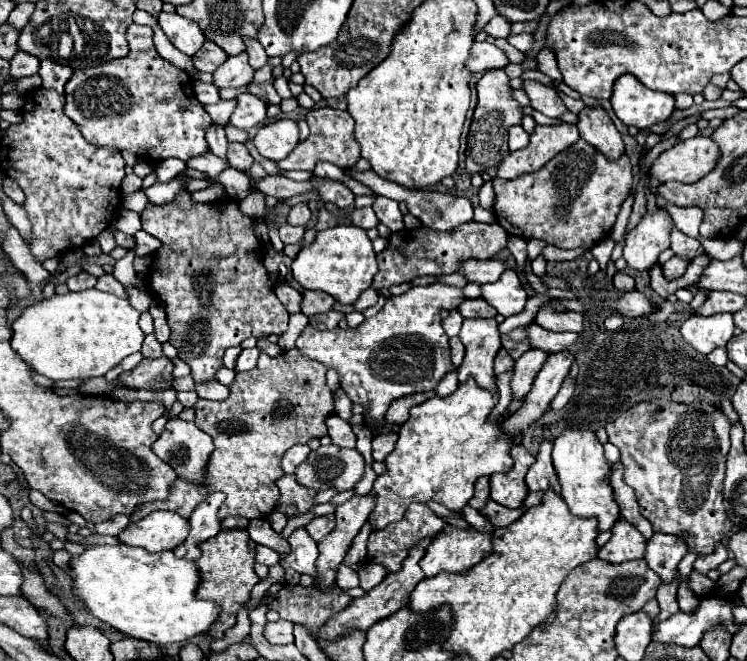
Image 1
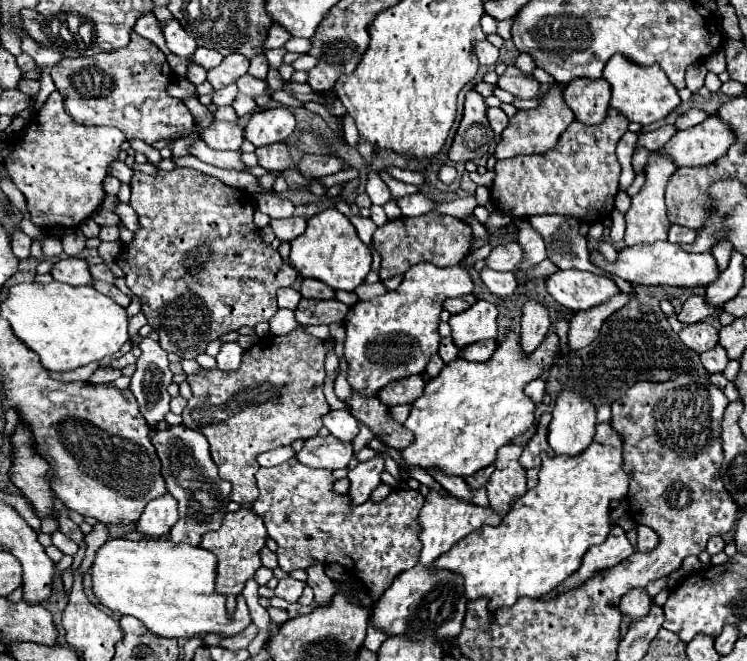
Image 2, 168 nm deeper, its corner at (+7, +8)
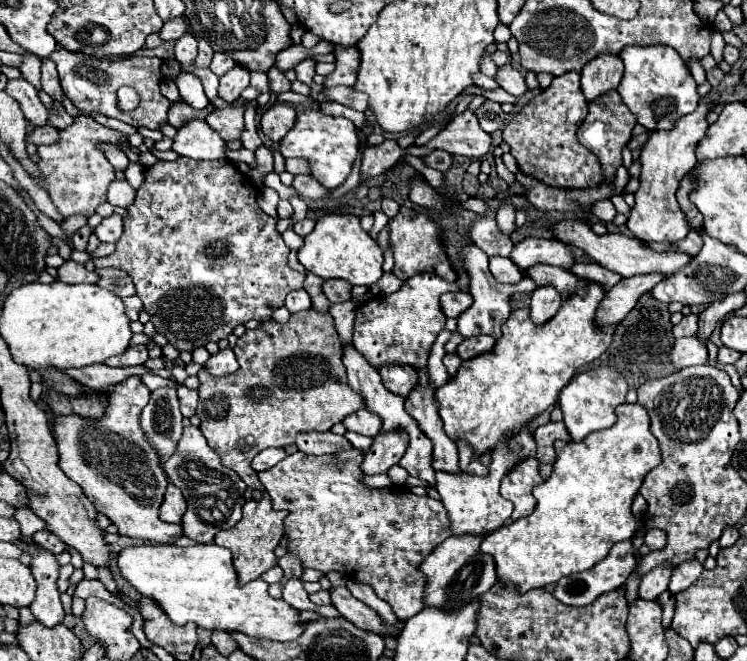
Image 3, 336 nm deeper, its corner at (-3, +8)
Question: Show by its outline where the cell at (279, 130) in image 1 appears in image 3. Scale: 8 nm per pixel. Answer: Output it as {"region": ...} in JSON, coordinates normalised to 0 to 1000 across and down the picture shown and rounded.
{"region":[[[369,156],[351,174],[348,195],[359,210],[375,213],[394,192],[394,183],[396,183],[396,168],[383,156]]]}

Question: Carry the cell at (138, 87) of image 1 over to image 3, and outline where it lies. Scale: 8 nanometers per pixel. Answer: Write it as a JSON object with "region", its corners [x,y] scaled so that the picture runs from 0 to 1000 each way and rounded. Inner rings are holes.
{"region":[[[78,74],[78,80],[72,80],[72,86],[67,86],[67,89],[72,89],[72,95],[75,95],[75,104],[80,110],[80,126],[83,126],[88,147],[110,171],[115,171],[115,174],[134,171],[134,174],[174,186],[179,192],[198,192],[198,195],[217,195],[217,189],[225,186],[225,168],[230,162],[230,153],[225,153],[214,141],[217,98],[220,98],[220,92],[214,86],[185,83],[185,86],[174,86],[174,89],[163,89],[163,92],[134,92],[134,89],[110,86],[104,80],[96,80],[88,74]],[[163,129],[182,135],[182,141],[187,144],[187,156],[177,168],[163,168],[158,162],[155,138]]]}

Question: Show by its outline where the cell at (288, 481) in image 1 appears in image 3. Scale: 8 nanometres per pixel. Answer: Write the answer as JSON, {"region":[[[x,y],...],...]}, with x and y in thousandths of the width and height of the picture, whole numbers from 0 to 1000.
{"region":[[[479,679],[450,685],[442,691],[420,691],[410,685],[386,688],[383,697],[348,713],[348,731],[356,737],[364,767],[380,770],[386,779],[380,785],[380,809],[386,812],[386,837],[404,849],[404,858],[423,861],[428,867],[455,864],[463,873],[482,876],[501,888],[503,900],[522,912],[525,924],[535,939],[549,936],[565,924],[565,873],[560,873],[560,855],[594,818],[602,812],[602,788],[592,758],[573,749],[560,752],[544,737],[517,737],[517,740],[490,740],[485,734],[485,700],[487,685]]]}

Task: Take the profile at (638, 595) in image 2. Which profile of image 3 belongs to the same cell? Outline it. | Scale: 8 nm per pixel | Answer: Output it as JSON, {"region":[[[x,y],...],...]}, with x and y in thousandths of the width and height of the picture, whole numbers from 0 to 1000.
{"region":[[[873,861],[870,867],[865,867],[865,870],[859,873],[857,891],[854,891],[857,906],[878,909],[881,900],[894,891],[897,870],[900,870],[900,861]]]}

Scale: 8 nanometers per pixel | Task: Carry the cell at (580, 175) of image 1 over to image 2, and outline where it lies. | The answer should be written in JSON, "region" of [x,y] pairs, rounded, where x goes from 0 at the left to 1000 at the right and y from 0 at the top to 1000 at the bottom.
{"region":[[[817,162],[811,180],[793,192],[793,201],[798,204],[798,216],[793,222],[776,219],[771,213],[771,201],[779,195],[784,192],[776,183],[766,183],[758,201],[752,201],[747,219],[728,234],[699,234],[667,244],[661,253],[664,271],[659,280],[659,304],[664,316],[693,331],[747,322],[795,337],[806,328],[817,328],[830,268],[830,247],[822,225],[830,207],[841,198],[841,180],[827,165]]]}

